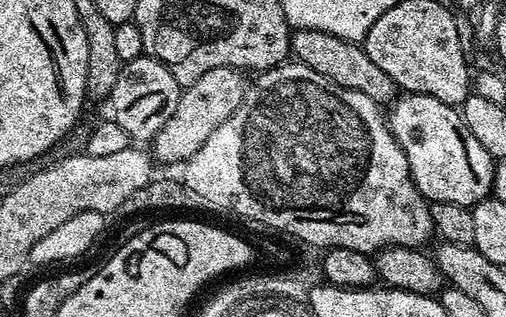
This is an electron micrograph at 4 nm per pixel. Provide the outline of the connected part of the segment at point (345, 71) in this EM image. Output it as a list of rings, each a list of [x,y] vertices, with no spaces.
[[[296,29],[290,35],[290,51],[299,62],[314,69],[314,73],[322,73],[322,77],[346,89],[366,93],[366,97],[370,97],[370,101],[374,101],[377,105],[391,104],[397,98],[396,82],[384,70],[378,69],[378,65],[374,65],[370,57],[366,57],[360,43],[351,43],[330,33],[322,33],[318,29]]]

